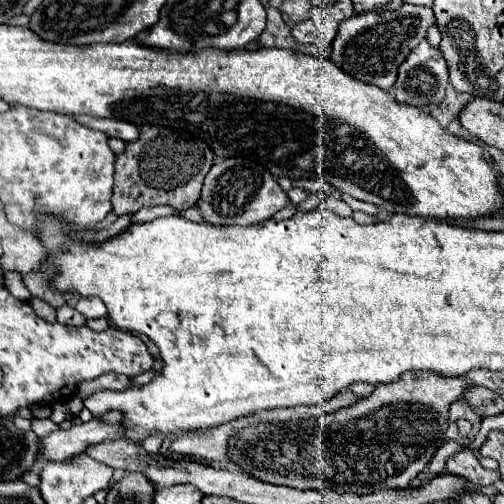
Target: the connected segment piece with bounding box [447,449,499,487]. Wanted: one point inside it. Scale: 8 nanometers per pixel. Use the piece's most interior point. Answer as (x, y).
(466, 464)

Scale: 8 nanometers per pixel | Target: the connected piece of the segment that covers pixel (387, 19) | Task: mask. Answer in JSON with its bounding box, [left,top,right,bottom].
[331,3,435,91]

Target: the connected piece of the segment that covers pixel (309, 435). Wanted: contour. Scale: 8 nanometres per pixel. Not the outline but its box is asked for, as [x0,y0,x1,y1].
[227,371,467,495]

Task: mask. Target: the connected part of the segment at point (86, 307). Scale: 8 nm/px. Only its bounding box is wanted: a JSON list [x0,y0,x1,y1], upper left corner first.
[75,297,107,319]

